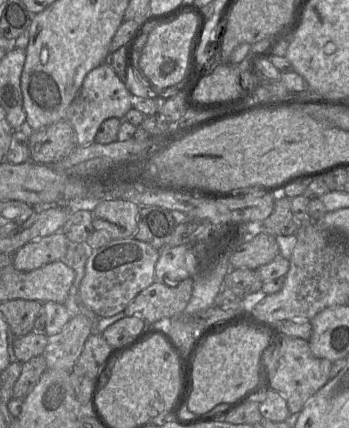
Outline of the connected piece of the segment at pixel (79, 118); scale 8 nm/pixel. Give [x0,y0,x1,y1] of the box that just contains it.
[65,63,131,146]

